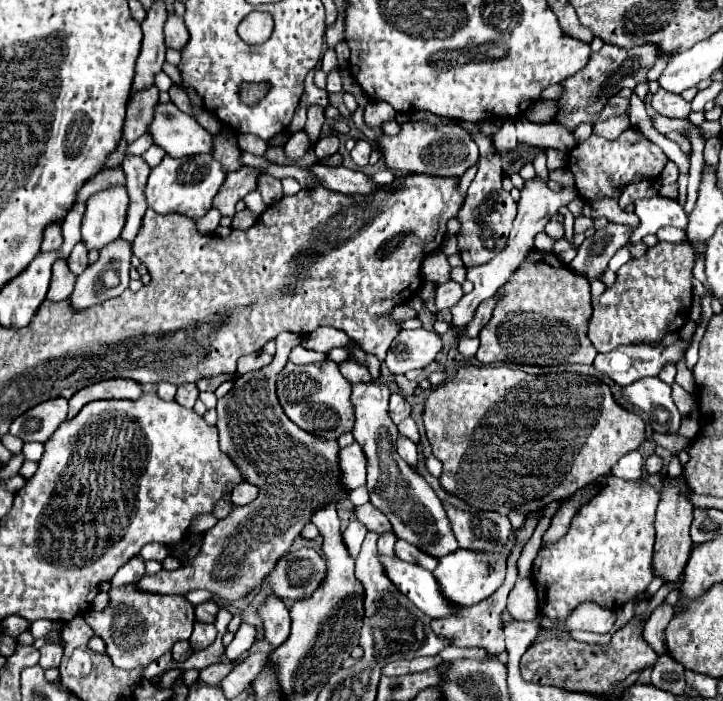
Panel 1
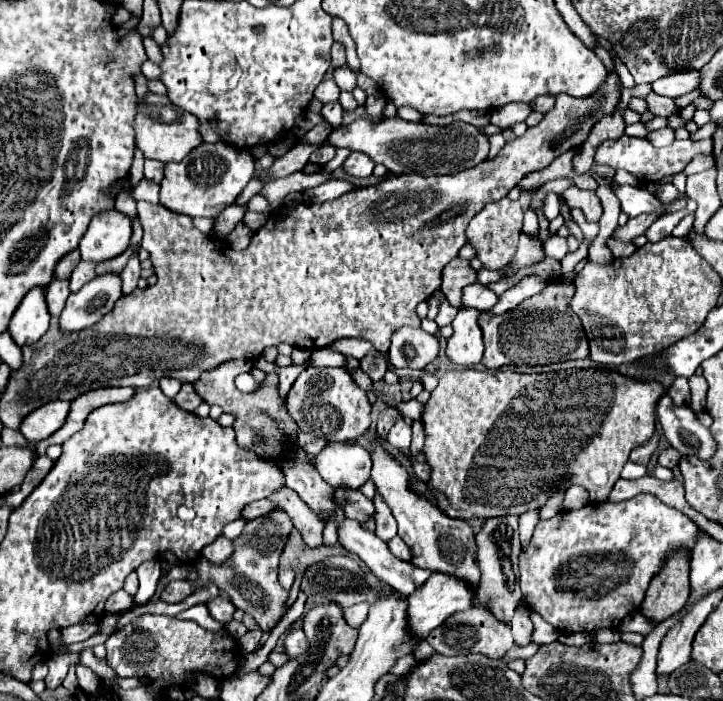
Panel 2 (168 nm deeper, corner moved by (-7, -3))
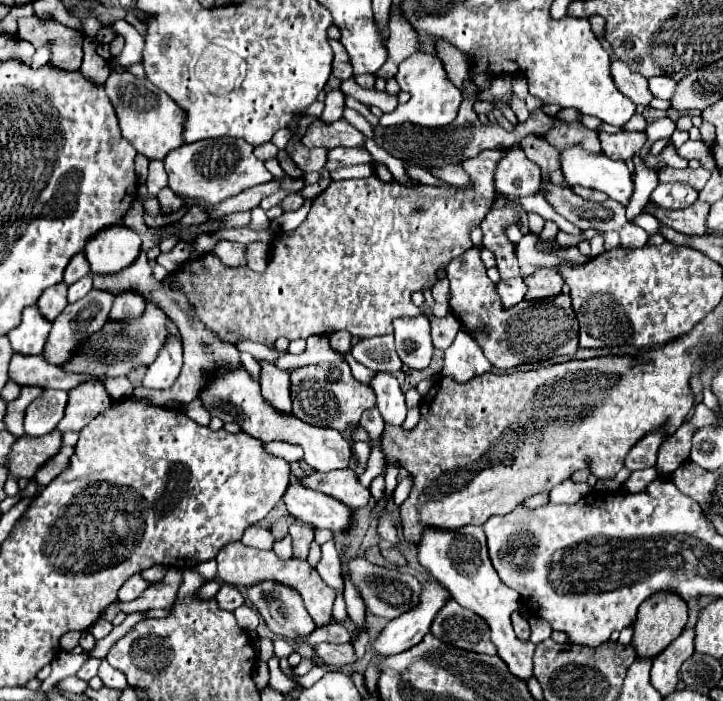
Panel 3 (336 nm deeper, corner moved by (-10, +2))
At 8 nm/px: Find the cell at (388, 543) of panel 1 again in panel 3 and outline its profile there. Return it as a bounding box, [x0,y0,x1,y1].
[370,475,386,503]

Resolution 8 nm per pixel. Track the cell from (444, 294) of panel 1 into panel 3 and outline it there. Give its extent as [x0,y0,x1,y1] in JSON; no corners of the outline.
[496,277,526,307]

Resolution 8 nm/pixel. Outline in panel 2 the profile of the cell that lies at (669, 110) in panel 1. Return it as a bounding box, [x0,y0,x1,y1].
[645,92,677,118]

